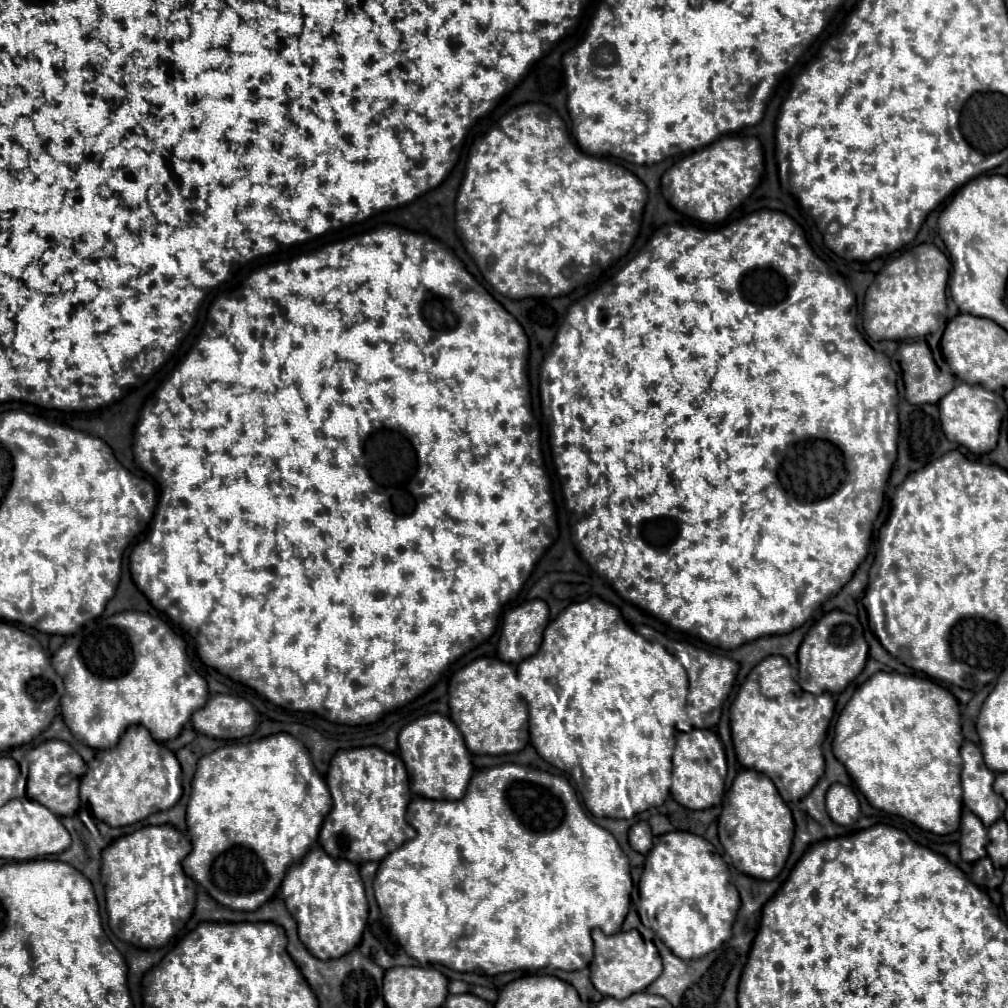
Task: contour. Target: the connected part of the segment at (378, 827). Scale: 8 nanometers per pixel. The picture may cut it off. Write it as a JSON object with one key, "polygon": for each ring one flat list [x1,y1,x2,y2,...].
{"polygon":[[378,746,340,750,330,760,326,784,332,794,334,804,320,830,320,844,328,856,344,858,344,860,350,860,356,864,370,862,370,860,380,862,384,856,394,852,394,848,400,848,404,842,408,842,416,836,414,828,410,828,404,818,406,806,410,802,410,780,408,780,408,772,406,772,400,756,390,754]]}

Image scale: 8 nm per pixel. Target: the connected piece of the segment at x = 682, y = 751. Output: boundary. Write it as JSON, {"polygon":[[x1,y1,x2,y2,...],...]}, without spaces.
{"polygon":[[684,732,676,734,672,765,671,794,678,804,690,810,704,810,704,808,720,804,722,792,724,792,724,780,720,778,718,770,706,758,704,748,700,748,690,734,684,734]]}

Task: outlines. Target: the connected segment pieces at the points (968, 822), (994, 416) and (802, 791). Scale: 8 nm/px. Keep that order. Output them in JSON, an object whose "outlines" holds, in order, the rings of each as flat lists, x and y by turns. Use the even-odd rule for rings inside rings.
{"outlines":[[[972,812,962,814,960,854,964,862,976,862,986,856,986,826]],[[960,382,952,392,948,392,940,402,942,430,950,442,966,446,972,454,988,454,996,448,1000,434,1002,414,998,410,1001,397,995,392,984,390,982,386,972,386]],[[768,656,750,670,736,700,730,706,730,728,732,728,736,758,744,768,752,768,756,772,766,774,786,802,798,802,814,788,814,784,824,772,822,742,830,726,832,714,834,714,834,700,830,694,814,696,802,690,792,678,788,660,784,656]]]}

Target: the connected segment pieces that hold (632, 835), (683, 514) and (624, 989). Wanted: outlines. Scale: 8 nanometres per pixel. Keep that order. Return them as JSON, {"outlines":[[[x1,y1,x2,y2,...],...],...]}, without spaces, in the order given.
{"outlines":[[[642,820,636,822,630,828,628,838,630,838,630,846,640,854,646,854,652,848,652,832,650,832,648,822,642,822]],[[762,210,762,212,756,212,747,218,739,219,728,226,724,226,720,230,706,230,702,226,702,222,688,224,688,226,680,226,680,224,660,226,646,244,646,250,642,250,628,266,624,266,614,276,614,284,606,284,604,288,598,288,598,290,590,292,588,296,584,296,582,300,578,300,576,304,572,304,568,308,566,320,556,334,554,346,552,346,554,350,544,359,541,365,541,414,548,417,548,420,540,420,542,422,542,434,546,436,548,450,552,451,556,470,558,470,560,478,564,480,566,506,570,508,570,512,574,516,574,526,572,526,574,546,576,546,578,554,588,564,594,564,604,574,604,578,612,584,612,588,626,602,642,608,644,612,652,614,654,618,666,622,666,624,670,624,670,626,674,626,682,632,690,632,690,634,702,638,704,642,708,642,712,646,732,650,732,648,738,648,738,646,742,646,746,642,752,642,756,638,762,638,762,636,786,634,794,628,800,628,810,618,810,614,816,610,818,604,822,604,826,598,834,596,852,578,852,574,856,572,856,568,860,566,860,562,868,554,872,524,874,524,874,530,879,531,891,510,890,501,886,500,884,502,884,486,888,482,888,476,891,475,894,460,896,460,898,390,896,390,896,378,890,376,890,374,896,374,896,372,892,370,888,358,883,353,875,351,858,331,858,312,854,294,850,290,846,292,846,288,848,286,846,286,844,278,840,275,834,276,828,270,828,266,812,252,812,248,806,242,804,230,800,226,796,226,796,222,790,216,786,216,784,212,776,212,776,210]],[[602,930,592,932,594,940,594,960,590,964,590,980,602,996,614,996,616,1000,624,1000,634,992,646,990,662,972,662,960,656,946,645,940,638,930,616,932,606,936]]]}

